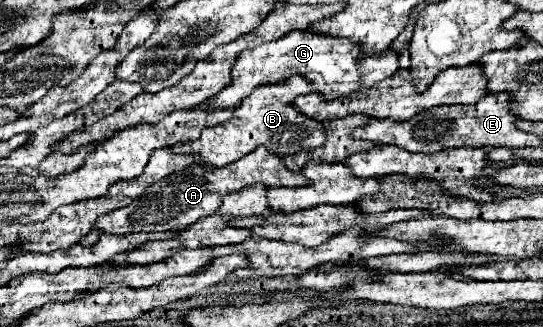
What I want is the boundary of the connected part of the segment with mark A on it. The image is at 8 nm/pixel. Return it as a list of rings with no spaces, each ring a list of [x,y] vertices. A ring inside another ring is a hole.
[[[255,148],[247,156],[235,160],[229,166],[217,168],[209,164],[195,164],[189,166],[183,172],[175,172],[167,178],[163,178],[157,184],[151,184],[143,196],[135,198],[127,208],[119,208],[115,212],[109,212],[99,218],[95,224],[95,230],[89,232],[81,244],[93,244],[97,240],[99,230],[111,232],[111,234],[131,234],[131,232],[153,232],[153,230],[181,230],[203,216],[209,216],[219,208],[223,198],[231,192],[239,192],[253,184],[267,184],[267,186],[303,186],[309,184],[309,180],[301,172],[293,172],[285,166],[283,158],[277,154],[267,152],[267,148]]]

